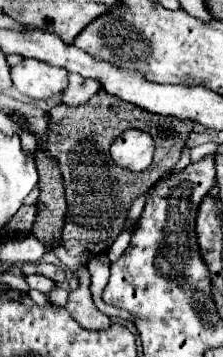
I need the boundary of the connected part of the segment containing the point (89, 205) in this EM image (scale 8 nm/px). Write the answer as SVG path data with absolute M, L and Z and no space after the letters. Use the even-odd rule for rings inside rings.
M99 90L87 104L75 108L77 114L55 114L55 108L49 112L49 154L59 162L65 192L67 192L67 218L63 228L63 246L69 256L77 256L85 250L93 254L103 254L109 250L117 234L127 224L127 210L133 204L133 198L145 194L157 180L167 176L171 168L179 162L181 150L187 142L189 132L193 130L191 120L181 120L175 116L161 116L145 112L135 104L125 104L117 96ZM129 128L143 130L155 140L153 164L143 172L129 172L113 164L109 156L111 140L123 134Z

